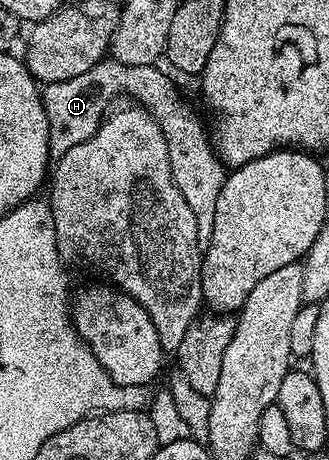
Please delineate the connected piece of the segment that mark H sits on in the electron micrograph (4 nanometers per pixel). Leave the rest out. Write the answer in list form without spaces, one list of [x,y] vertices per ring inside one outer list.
[[[105,60],[94,64],[90,72],[74,76],[74,80],[49,82],[43,87],[42,97],[46,108],[46,120],[50,124],[50,148],[48,157],[58,160],[74,144],[82,144],[94,136],[100,123],[106,117],[104,105],[112,102],[120,94],[120,86],[129,94],[133,103],[139,104],[152,115],[152,119],[162,128],[166,136],[166,148],[170,152],[170,168],[178,192],[186,196],[190,212],[194,212],[194,224],[198,224],[198,241],[206,244],[214,232],[214,208],[218,208],[218,192],[226,177],[226,167],[216,154],[209,131],[186,103],[180,99],[176,86],[159,70],[159,65],[132,67],[115,60]]]

